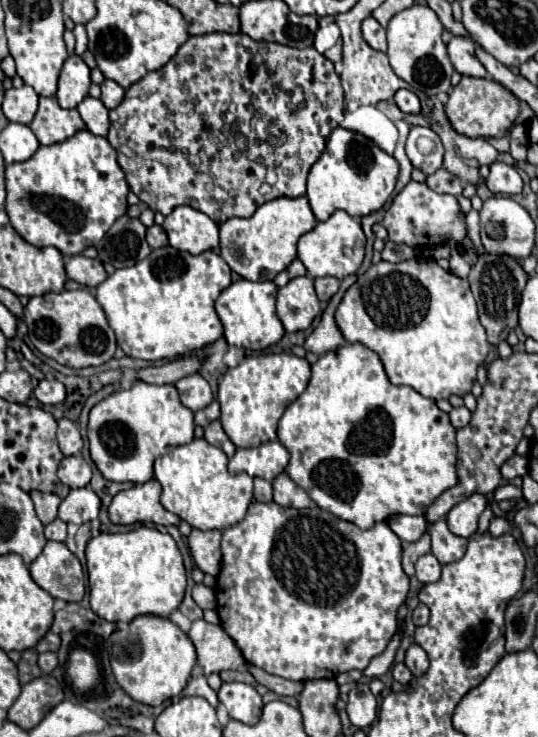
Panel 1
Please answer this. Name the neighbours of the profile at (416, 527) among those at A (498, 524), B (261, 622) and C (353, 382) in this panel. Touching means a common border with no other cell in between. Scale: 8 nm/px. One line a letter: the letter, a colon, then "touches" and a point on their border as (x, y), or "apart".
A: apart
B: touches (393, 532)
C: touches (405, 514)

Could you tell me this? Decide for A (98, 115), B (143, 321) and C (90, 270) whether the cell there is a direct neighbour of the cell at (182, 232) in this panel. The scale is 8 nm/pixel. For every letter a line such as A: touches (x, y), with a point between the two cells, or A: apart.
A: apart
B: touches (191, 252)
C: apart

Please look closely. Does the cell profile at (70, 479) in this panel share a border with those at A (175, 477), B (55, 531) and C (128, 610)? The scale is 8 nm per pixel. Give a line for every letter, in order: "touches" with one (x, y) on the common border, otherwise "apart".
A: apart
B: apart
C: apart

